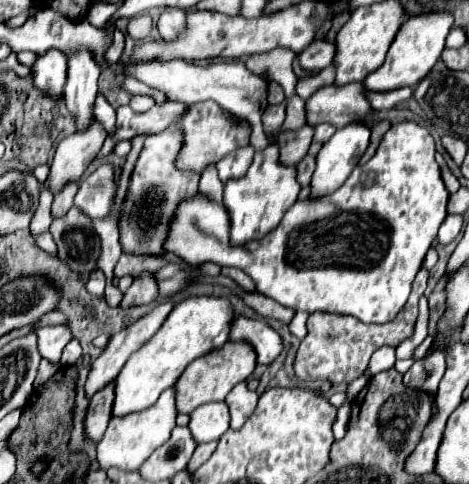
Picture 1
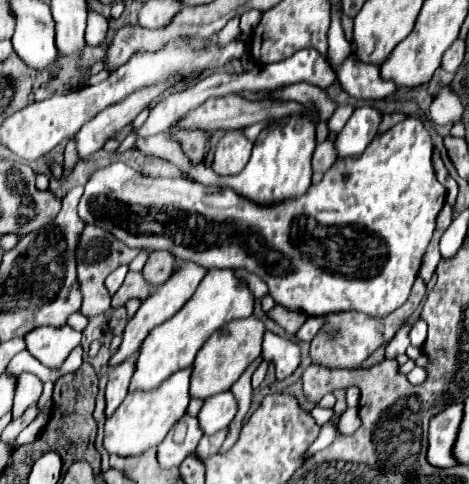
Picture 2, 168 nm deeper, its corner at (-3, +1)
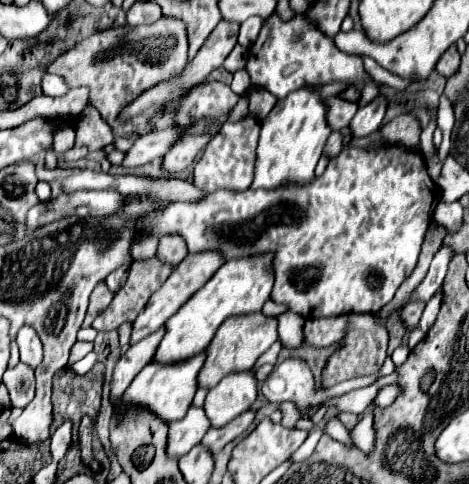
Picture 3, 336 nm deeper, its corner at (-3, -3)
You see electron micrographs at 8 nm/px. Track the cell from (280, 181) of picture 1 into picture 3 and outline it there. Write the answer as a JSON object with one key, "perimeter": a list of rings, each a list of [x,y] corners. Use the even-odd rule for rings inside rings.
{"perimeter":[[[298,89],[280,99],[262,119],[258,141],[258,157],[254,167],[252,189],[280,189],[288,185],[304,185],[314,179],[314,167],[322,157],[322,147],[332,129],[326,123],[326,109],[316,93]]]}

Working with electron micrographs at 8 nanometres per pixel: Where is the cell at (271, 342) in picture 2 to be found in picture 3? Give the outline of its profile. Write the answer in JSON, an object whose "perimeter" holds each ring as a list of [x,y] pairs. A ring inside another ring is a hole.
{"perimeter":[[[388,356],[384,361],[379,373],[376,375],[352,378],[340,382],[329,389],[316,389],[316,387],[314,387],[314,377],[312,377],[312,371],[310,371],[310,367],[308,367],[306,359],[300,359],[300,357],[290,357],[290,359],[282,361],[282,363],[280,363],[280,365],[278,365],[278,367],[276,367],[276,369],[274,369],[270,375],[268,375],[268,379],[262,383],[262,393],[264,393],[264,397],[266,397],[268,401],[272,401],[272,403],[294,401],[294,403],[296,403],[296,405],[302,409],[302,415],[304,415],[304,417],[308,417],[310,409],[312,409],[312,407],[322,405],[326,399],[341,396],[354,389],[366,387],[374,383],[379,378],[393,373],[395,369],[395,364],[392,362],[390,356]]]}

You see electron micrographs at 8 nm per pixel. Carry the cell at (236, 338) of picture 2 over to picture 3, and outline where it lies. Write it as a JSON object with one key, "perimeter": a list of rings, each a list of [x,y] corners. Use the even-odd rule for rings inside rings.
{"perimeter":[[[262,313],[256,315],[240,315],[236,319],[226,319],[220,325],[220,331],[216,331],[216,339],[212,339],[212,347],[206,351],[206,361],[198,373],[198,387],[212,389],[216,387],[226,375],[250,371],[256,363],[256,359],[278,339],[276,331],[276,319],[266,317]]]}

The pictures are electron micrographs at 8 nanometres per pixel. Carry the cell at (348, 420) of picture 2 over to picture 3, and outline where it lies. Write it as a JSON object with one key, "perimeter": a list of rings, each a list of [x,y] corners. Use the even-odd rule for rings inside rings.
{"perimeter":[[[368,412],[368,417],[364,417],[364,421],[360,421],[352,431],[350,431],[352,443],[362,449],[364,453],[370,453],[374,447],[374,429],[373,429],[373,413]]]}

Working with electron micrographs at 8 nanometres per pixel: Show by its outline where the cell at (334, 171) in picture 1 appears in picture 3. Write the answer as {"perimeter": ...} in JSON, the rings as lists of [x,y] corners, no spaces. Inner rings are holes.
{"perimeter":[[[378,95],[368,105],[360,107],[350,123],[352,137],[366,137],[366,135],[376,133],[382,125],[384,113],[386,113],[386,97],[384,95]]]}

